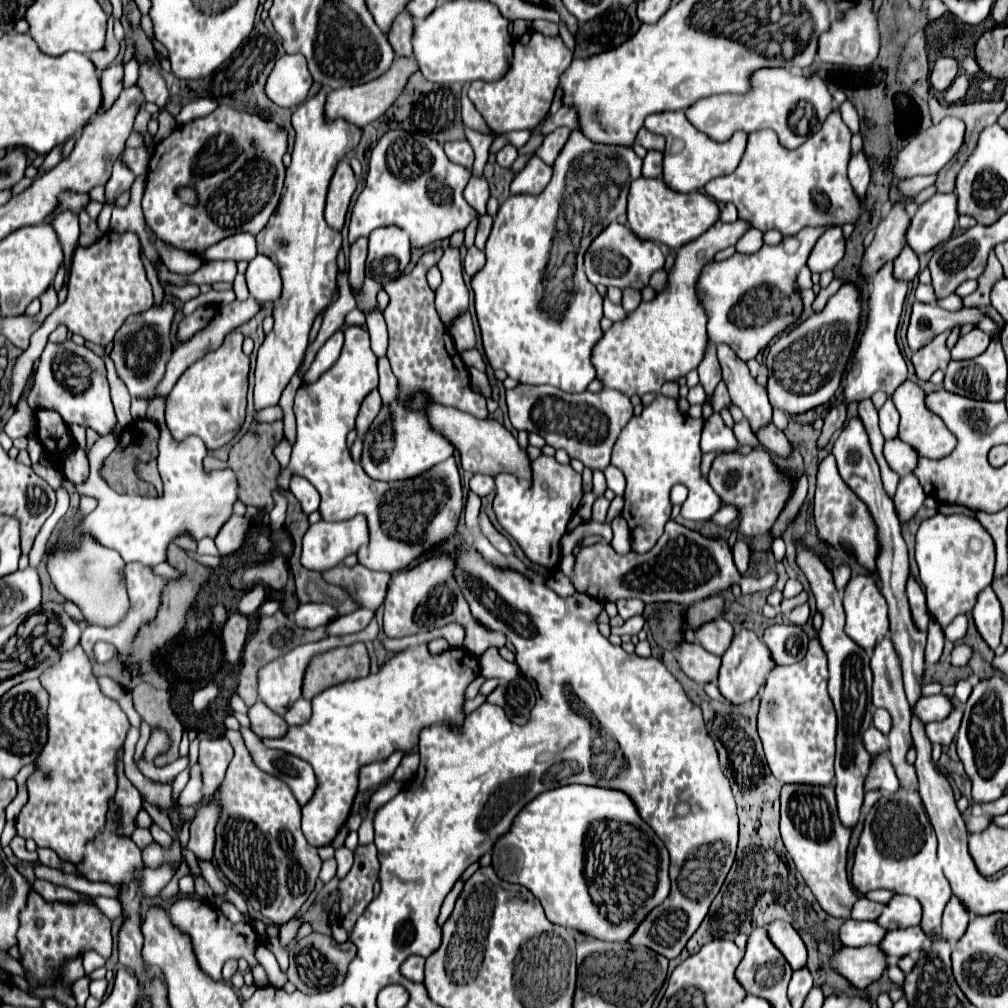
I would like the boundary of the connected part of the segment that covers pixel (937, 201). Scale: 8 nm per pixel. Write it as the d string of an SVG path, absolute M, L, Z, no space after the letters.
M936 193L918 207L908 229L908 245L918 253L926 253L950 239L958 221L958 199L954 193Z

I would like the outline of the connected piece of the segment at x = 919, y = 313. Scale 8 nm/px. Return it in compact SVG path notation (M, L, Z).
M916 301L912 305L912 317L910 317L910 327L908 327L908 345L912 351L918 351L942 331L952 329L956 325L964 327L968 323L976 325L978 329L986 331L992 337L998 337L1002 331L1002 325L998 325L980 309L944 311L936 305L926 305L926 303Z

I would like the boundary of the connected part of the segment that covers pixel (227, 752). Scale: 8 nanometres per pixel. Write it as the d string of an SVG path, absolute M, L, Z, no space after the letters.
M220 737L216 741L200 741L200 759L202 765L202 783L204 783L204 795L210 795L216 791L216 787L224 781L224 773L232 761L232 745L226 737Z

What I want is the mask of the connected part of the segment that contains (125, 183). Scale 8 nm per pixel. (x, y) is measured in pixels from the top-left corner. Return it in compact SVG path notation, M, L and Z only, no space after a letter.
M118 159L118 161L116 161L116 167L114 167L114 171L112 171L112 177L110 177L110 181L106 183L106 203L116 203L116 199L118 199L122 193L130 191L134 179L136 179L134 173L132 173L130 169L126 169L126 167L122 165L122 161Z

